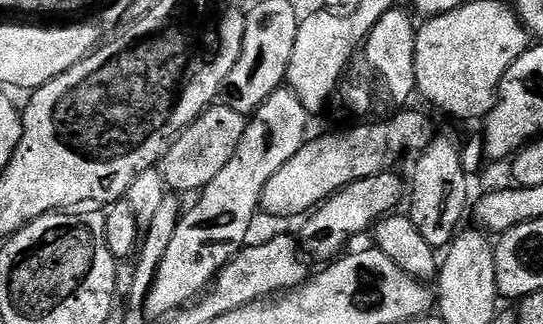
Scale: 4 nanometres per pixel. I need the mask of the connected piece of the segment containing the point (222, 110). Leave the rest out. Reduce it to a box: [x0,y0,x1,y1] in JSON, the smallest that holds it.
[159,104,246,191]

